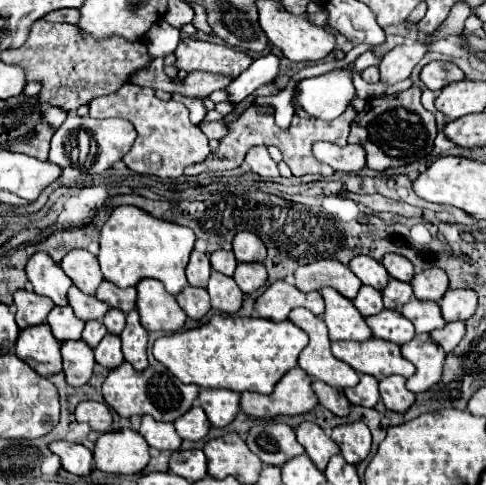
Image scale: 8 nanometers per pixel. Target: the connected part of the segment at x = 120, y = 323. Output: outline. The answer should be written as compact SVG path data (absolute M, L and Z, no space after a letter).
M111 308L111 310L105 314L103 324L107 326L109 332L113 332L113 334L121 334L121 330L125 328L125 312L119 312L117 308Z

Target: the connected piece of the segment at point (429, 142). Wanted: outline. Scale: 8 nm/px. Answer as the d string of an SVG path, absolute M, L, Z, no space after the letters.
M411 86L397 94L371 98L367 102L367 108L353 120L349 142L361 144L365 148L367 168L385 170L425 158L433 148L435 136L437 136L435 116L423 108L419 86Z

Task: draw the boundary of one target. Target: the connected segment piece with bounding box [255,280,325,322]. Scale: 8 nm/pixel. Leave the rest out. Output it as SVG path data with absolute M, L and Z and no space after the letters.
M285 280L273 282L257 300L255 300L255 312L261 318L281 322L289 316L289 312L297 306L309 308L315 316L323 314L323 296L319 292L299 292L293 284L287 284Z

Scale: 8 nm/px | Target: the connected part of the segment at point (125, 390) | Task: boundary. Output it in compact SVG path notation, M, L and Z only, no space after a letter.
M123 362L121 368L113 368L103 382L103 398L119 416L131 418L133 414L151 414L155 420L161 422L173 422L183 416L193 406L197 392L199 386L175 380L175 376L163 364L155 364L139 372L129 362Z

